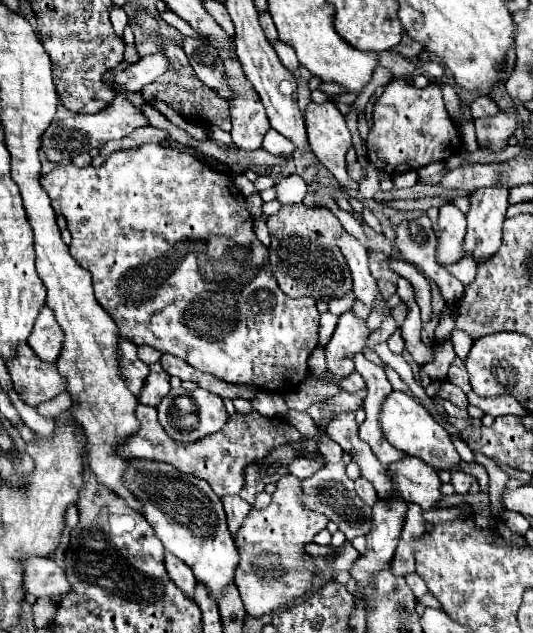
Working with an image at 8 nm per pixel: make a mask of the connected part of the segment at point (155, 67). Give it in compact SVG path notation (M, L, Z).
M154 53L142 57L136 65L126 67L122 73L116 75L116 81L126 91L140 91L144 85L154 83L160 75L168 69L168 57L164 53Z

